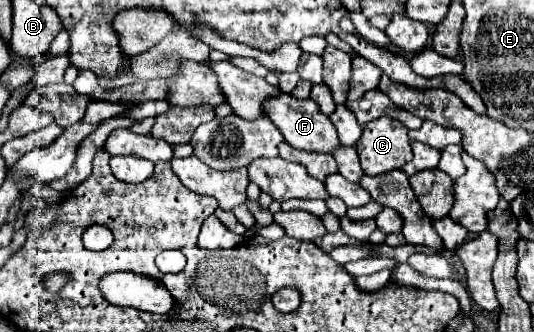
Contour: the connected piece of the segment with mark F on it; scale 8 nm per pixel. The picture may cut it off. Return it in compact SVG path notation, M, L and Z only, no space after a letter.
M281 93L277 97L271 97L265 101L265 117L271 119L279 131L283 133L285 141L291 147L303 149L303 151L321 151L321 153L331 153L337 145L337 131L331 125L331 121L319 111L319 105L313 99L295 99L293 95Z

